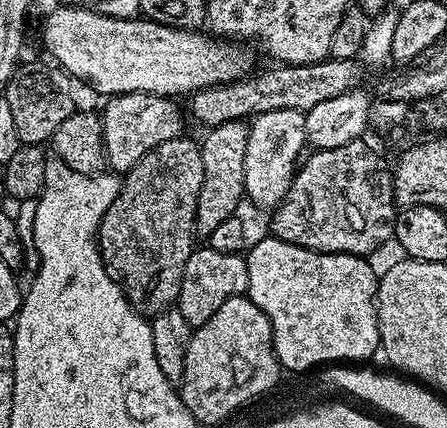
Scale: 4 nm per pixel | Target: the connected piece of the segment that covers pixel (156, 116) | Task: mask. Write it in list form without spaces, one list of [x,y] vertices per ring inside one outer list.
[[[127,93],[114,95],[106,103],[109,104],[100,116],[105,162],[110,172],[128,173],[147,152],[163,145],[163,141],[182,138],[181,111],[172,98],[151,93]]]

